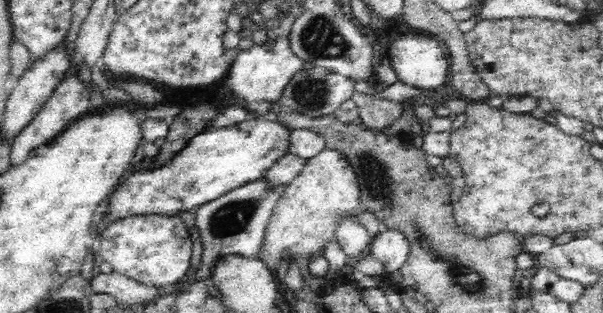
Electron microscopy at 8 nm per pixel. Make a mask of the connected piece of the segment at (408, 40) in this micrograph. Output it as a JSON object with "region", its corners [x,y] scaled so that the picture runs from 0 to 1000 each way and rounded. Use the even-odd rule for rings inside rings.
{"region":[[[670,105],[642,157],[642,176],[648,198],[648,214],[667,265],[697,284],[723,284],[733,265],[740,265],[745,246],[746,195],[736,166],[736,150],[730,128],[706,118],[706,109]]]}

